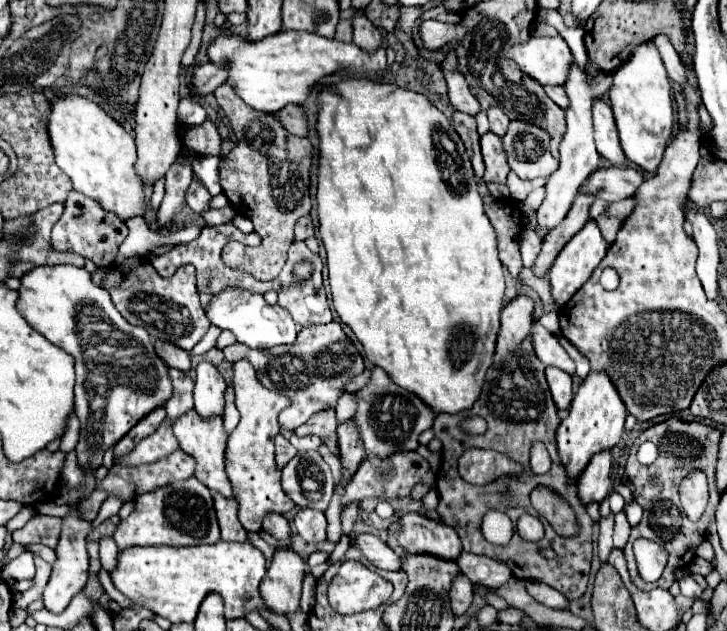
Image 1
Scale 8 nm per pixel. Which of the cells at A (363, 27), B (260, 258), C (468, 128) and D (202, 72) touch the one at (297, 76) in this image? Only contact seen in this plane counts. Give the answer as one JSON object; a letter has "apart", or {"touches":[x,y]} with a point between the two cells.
{"A":{"touches":[364,50]},"B":{"touches":[245,101]},"C":"apart","D":{"touches":[220,66]}}

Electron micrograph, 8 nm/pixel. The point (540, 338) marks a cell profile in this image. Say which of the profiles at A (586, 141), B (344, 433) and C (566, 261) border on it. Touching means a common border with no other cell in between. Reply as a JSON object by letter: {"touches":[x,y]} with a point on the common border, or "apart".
{"A":"apart","B":"apart","C":"apart"}

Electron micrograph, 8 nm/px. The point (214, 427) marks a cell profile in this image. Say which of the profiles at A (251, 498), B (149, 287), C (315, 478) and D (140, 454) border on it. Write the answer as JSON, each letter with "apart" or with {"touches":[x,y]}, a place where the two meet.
{"A":{"touches":[225,465]},"B":"apart","C":"apart","D":{"touches":[175,436]}}

